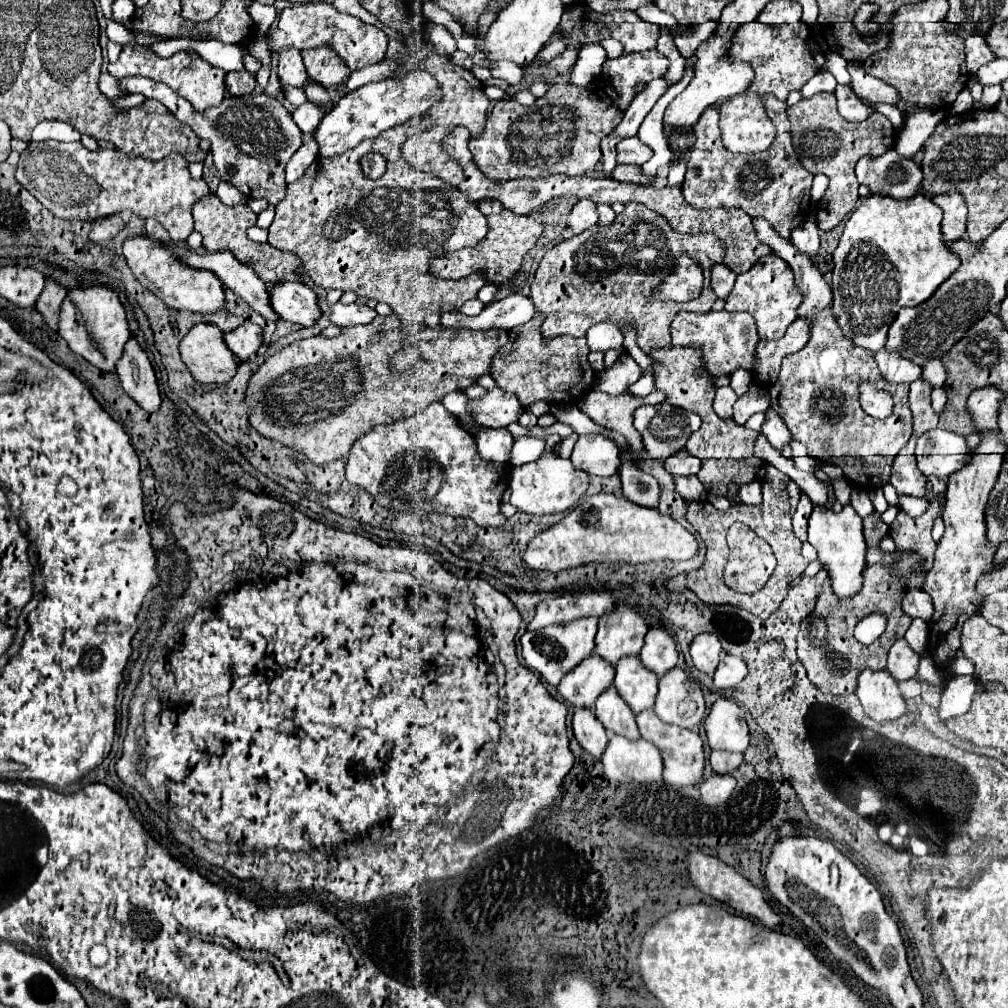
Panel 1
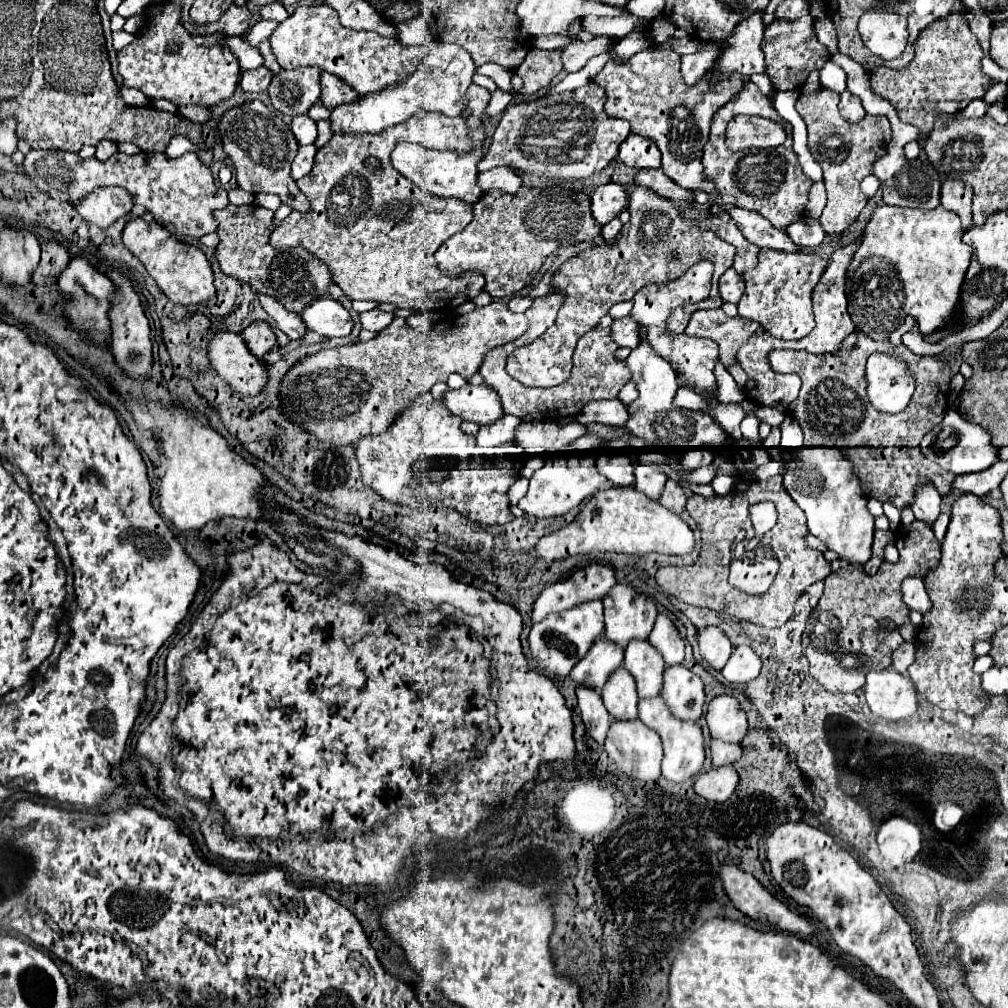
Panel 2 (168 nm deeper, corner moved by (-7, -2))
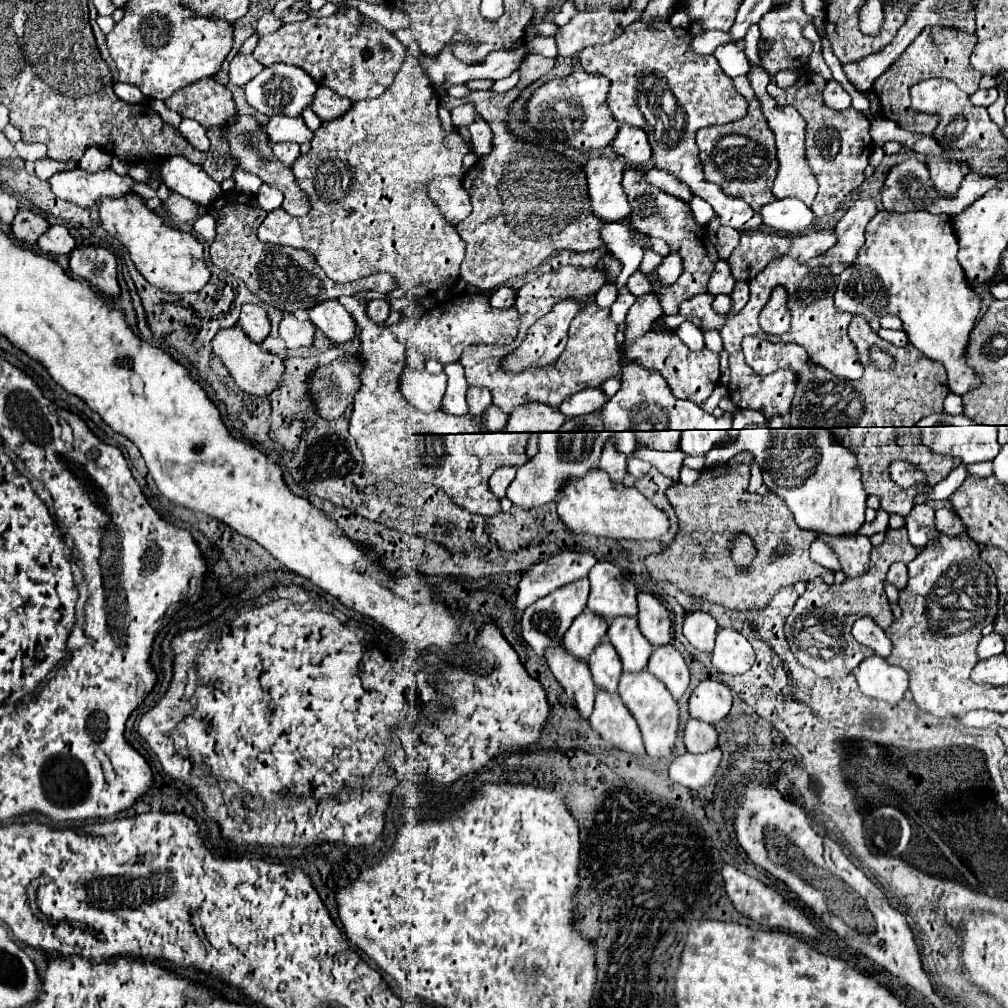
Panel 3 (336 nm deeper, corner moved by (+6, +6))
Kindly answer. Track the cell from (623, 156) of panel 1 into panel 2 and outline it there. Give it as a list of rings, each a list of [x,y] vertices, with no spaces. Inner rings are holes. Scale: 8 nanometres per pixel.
[[[630,134],[620,146],[618,160],[632,168],[660,168],[660,150],[652,140]]]

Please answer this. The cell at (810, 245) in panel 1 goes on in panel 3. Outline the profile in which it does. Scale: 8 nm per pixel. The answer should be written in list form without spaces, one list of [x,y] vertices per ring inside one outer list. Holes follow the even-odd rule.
[[[797,198],[777,200],[765,208],[761,208],[763,224],[783,232],[783,234],[801,234],[813,222],[813,212]]]

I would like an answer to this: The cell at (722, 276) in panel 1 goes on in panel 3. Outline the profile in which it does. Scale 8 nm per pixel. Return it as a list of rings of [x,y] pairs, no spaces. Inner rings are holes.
[[[719,260],[715,264],[715,270],[713,270],[711,280],[709,280],[709,292],[715,294],[715,296],[717,294],[731,294],[733,286],[735,286],[735,280],[731,276],[729,264],[725,260]]]

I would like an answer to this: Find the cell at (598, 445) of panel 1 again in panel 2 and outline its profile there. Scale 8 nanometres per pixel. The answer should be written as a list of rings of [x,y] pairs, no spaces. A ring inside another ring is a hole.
[[[600,454],[596,458],[598,472],[604,474],[614,486],[634,484],[634,464],[626,454]]]

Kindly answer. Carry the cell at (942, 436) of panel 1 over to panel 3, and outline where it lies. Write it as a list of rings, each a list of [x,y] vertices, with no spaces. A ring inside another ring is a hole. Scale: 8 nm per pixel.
[[[947,412],[925,416],[923,420],[919,420],[917,426],[921,430],[921,444],[925,444],[935,454],[961,458],[963,464],[993,460],[999,454],[999,448],[1001,448],[997,444],[997,426],[975,424],[971,420],[965,420],[961,416],[953,416],[953,414],[947,414]],[[951,420],[959,420],[959,422],[951,422]]]

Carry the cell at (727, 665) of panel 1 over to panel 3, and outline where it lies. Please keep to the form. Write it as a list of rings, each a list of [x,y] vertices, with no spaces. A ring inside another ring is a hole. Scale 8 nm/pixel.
[[[723,628],[717,634],[711,662],[719,672],[745,674],[755,662],[755,652],[743,634],[733,628]]]

